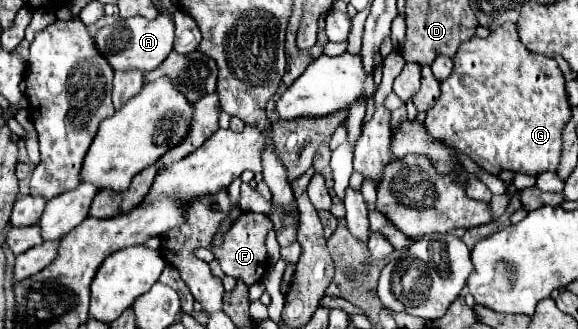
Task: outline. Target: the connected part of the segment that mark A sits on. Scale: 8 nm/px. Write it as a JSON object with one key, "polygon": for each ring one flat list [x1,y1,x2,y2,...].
{"polygon":[[144,16,116,20,112,26,104,26,94,36,98,52,108,60,112,70,140,70,150,72,158,68,172,50,174,42,174,22,170,16,158,16,146,20]]}

